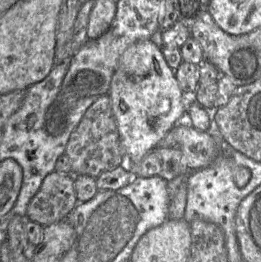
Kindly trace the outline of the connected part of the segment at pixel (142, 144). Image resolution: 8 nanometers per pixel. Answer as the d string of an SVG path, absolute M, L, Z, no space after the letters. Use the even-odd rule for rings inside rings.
M151 39L137 41L124 51L112 77L109 96L120 145L128 163L141 161L176 124L185 120L187 97L182 93L175 77L175 71L168 66L162 49Z

